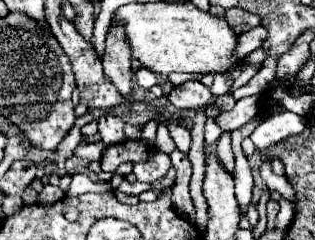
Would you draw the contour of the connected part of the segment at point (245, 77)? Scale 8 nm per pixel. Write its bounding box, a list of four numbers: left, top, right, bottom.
[229,64,262,94]

